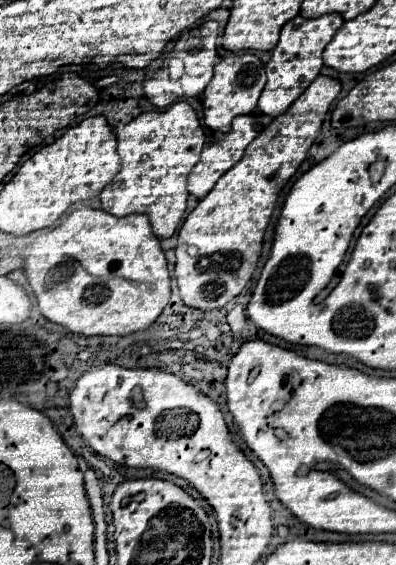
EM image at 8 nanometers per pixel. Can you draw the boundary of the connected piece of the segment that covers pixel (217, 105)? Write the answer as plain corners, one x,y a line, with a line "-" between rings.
237,54
227,56
215,66
213,80
203,92
203,110
205,110
205,124
211,130
227,132
231,128
231,122
239,114
251,114
257,108
259,94
265,86
265,68
263,62
255,54

